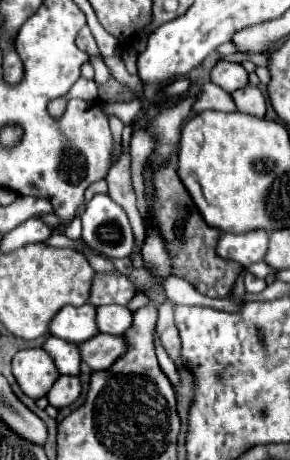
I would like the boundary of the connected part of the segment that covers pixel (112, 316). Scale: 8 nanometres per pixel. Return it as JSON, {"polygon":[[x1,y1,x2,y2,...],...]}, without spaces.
{"polygon":[[104,305,96,307,96,327,98,333,122,335,132,323,132,311,120,305]]}

